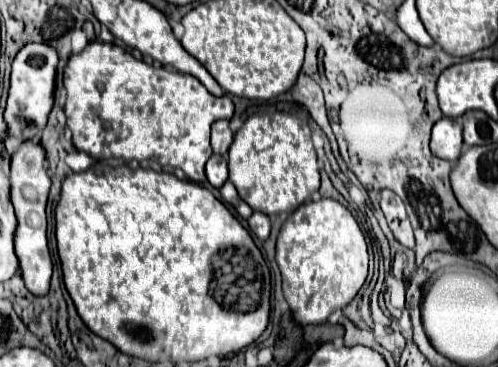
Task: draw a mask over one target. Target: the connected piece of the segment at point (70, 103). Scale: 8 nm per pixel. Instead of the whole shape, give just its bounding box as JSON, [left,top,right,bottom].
[64,40,234,182]

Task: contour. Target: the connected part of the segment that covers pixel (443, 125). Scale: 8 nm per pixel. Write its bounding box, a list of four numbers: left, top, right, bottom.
[432,118,462,162]

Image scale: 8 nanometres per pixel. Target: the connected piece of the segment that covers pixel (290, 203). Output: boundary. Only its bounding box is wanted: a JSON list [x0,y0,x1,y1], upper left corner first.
[227,111,320,214]

